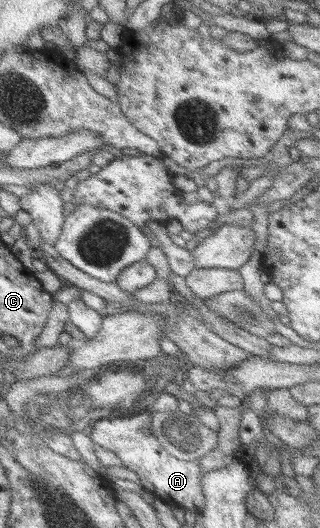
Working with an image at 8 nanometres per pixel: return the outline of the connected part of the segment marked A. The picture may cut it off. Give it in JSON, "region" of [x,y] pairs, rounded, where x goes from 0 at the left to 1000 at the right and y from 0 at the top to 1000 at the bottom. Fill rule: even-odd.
{"region":[[[463,778],[425,784],[416,790],[341,790],[306,794],[284,803],[275,820],[281,833],[309,847],[356,858],[391,888],[422,896],[434,907],[434,922],[450,930],[475,934],[509,951],[553,956],[572,964],[594,964],[609,970],[631,964],[638,945],[625,924],[625,903],[644,892],[691,888],[722,875],[775,875],[766,864],[747,858],[750,848],[722,862],[697,862],[675,847],[641,862],[603,873],[541,869],[488,833],[469,811],[469,782]]]}

